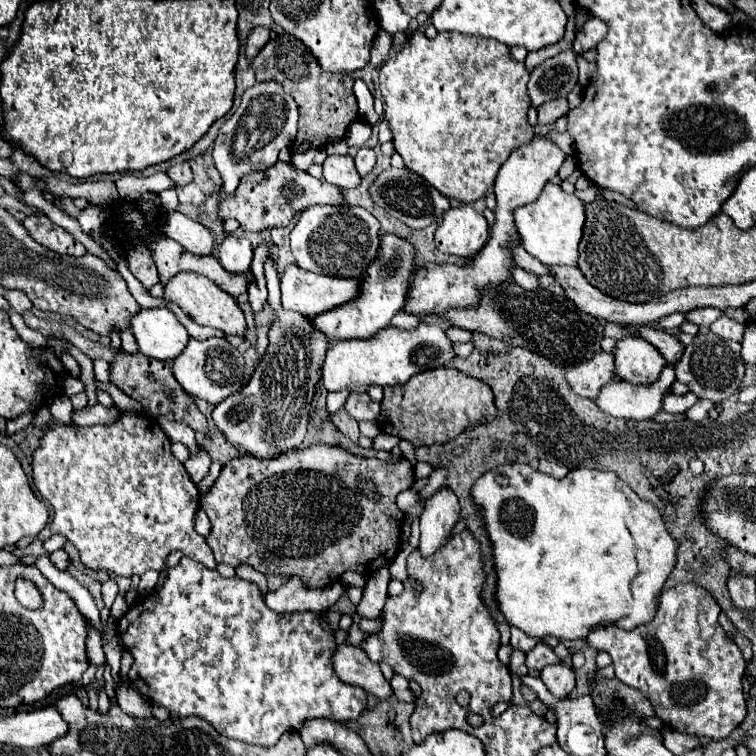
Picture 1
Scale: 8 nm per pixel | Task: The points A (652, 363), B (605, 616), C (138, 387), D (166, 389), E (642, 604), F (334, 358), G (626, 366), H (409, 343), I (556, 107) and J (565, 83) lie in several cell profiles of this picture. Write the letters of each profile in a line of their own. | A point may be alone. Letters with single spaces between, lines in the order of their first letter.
A G
B E
C D
F H
I
J

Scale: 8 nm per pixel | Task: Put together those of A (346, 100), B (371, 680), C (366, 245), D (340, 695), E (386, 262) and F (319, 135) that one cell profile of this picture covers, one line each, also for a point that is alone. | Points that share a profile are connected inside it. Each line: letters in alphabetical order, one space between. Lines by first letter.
A F
B
C
D
E

